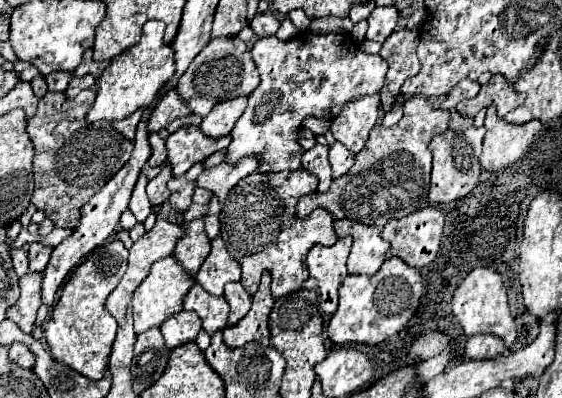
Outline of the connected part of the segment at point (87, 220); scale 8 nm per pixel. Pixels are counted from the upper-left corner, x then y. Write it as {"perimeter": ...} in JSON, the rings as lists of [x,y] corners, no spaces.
{"perimeter":[[[148,105],[144,109],[144,115],[142,115],[142,121],[138,123],[138,129],[136,129],[136,139],[134,139],[134,151],[132,151],[132,157],[130,161],[98,191],[94,193],[94,197],[90,197],[90,201],[82,207],[82,219],[78,223],[78,227],[72,231],[70,237],[66,237],[54,251],[52,251],[52,257],[50,257],[50,263],[44,271],[44,281],[42,281],[42,301],[46,305],[52,305],[54,303],[54,295],[58,291],[58,287],[62,285],[64,277],[84,259],[84,255],[88,255],[92,249],[96,249],[98,245],[104,243],[106,237],[110,237],[116,227],[118,227],[118,221],[120,221],[120,215],[124,209],[128,209],[128,201],[130,201],[130,195],[132,195],[132,189],[136,185],[136,179],[142,171],[142,167],[146,165],[146,161],[150,159],[150,143],[148,143],[148,119],[150,119],[150,113],[154,111],[154,105]]]}

